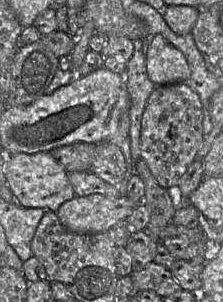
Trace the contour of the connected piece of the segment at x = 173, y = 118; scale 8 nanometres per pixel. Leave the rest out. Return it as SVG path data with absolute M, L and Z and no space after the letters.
M184 82L156 85L142 115L140 151L141 158L162 187L179 187L180 179L195 160L204 137L198 94Z

